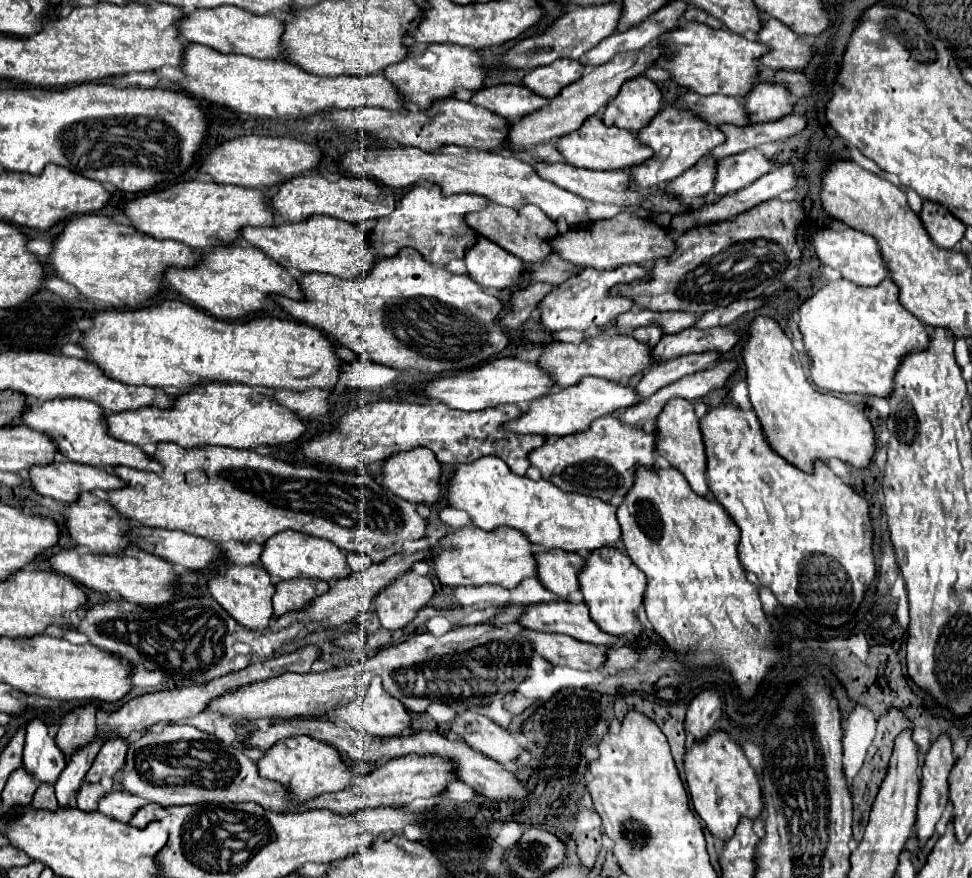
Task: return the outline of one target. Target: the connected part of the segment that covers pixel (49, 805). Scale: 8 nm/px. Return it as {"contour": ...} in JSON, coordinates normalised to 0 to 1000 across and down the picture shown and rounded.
{"contour":[[[40,893],[34,907],[34,920],[48,920],[48,923],[59,923],[59,911],[57,911],[57,897],[55,893]]]}

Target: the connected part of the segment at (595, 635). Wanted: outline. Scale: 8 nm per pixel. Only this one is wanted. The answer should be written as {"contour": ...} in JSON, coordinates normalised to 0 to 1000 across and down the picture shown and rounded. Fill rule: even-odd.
{"contour":[[[573,683],[573,686],[550,688],[542,692],[534,711],[544,718],[583,722],[592,729],[606,731],[606,733],[618,733],[618,736],[631,736],[637,729],[616,718],[616,713],[606,702],[606,692],[600,686],[590,688],[583,683]]]}

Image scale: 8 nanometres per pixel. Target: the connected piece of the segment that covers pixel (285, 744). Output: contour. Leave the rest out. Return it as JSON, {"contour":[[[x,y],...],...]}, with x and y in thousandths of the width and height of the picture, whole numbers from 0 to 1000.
{"contour":[[[301,838],[281,847],[277,854],[273,854],[271,863],[264,868],[264,875],[271,886],[285,888],[295,895],[308,913],[328,907],[332,902],[353,900],[365,891],[365,884],[359,882],[357,872],[351,868],[349,856],[338,847],[332,847],[318,838]]]}

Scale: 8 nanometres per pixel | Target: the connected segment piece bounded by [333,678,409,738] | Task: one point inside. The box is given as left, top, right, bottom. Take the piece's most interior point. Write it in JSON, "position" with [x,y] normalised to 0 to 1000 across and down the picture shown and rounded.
{"position":[390,813]}

